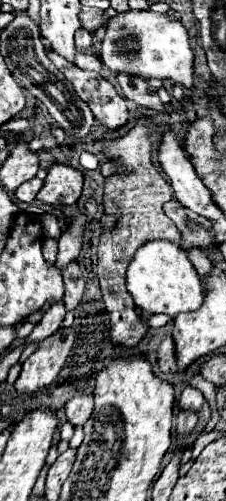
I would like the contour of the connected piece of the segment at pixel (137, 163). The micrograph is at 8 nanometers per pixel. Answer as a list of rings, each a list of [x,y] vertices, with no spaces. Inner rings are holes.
[[[144,118],[138,120],[138,124],[120,140],[102,140],[104,154],[110,156],[110,160],[122,160],[130,174],[114,174],[112,178],[106,180],[104,186],[104,212],[108,214],[118,214],[118,224],[112,230],[106,230],[100,236],[98,244],[98,280],[100,280],[100,290],[104,298],[106,312],[110,314],[110,336],[114,346],[126,346],[134,348],[138,342],[146,336],[148,324],[144,324],[138,314],[134,300],[130,292],[126,290],[126,270],[130,260],[134,258],[134,252],[150,242],[150,240],[168,240],[168,242],[180,242],[180,232],[174,228],[174,222],[164,214],[162,206],[172,198],[172,188],[166,182],[166,178],[158,172],[158,168],[152,164],[152,144],[150,144],[150,134],[152,134],[152,120]]]

